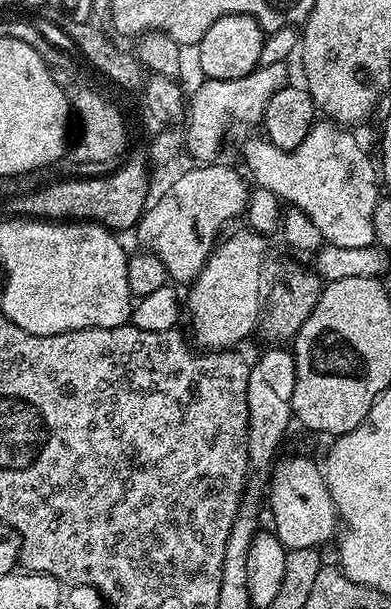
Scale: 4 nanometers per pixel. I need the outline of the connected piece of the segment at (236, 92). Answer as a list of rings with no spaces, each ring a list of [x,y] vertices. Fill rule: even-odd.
[[[273,62],[273,66],[254,68],[245,78],[229,78],[228,80],[200,79],[195,93],[189,96],[189,111],[185,117],[185,148],[196,156],[196,161],[211,162],[216,159],[219,147],[227,136],[227,131],[234,126],[235,120],[243,124],[258,125],[265,114],[265,106],[269,106],[269,98],[277,90],[289,83],[287,64]]]

